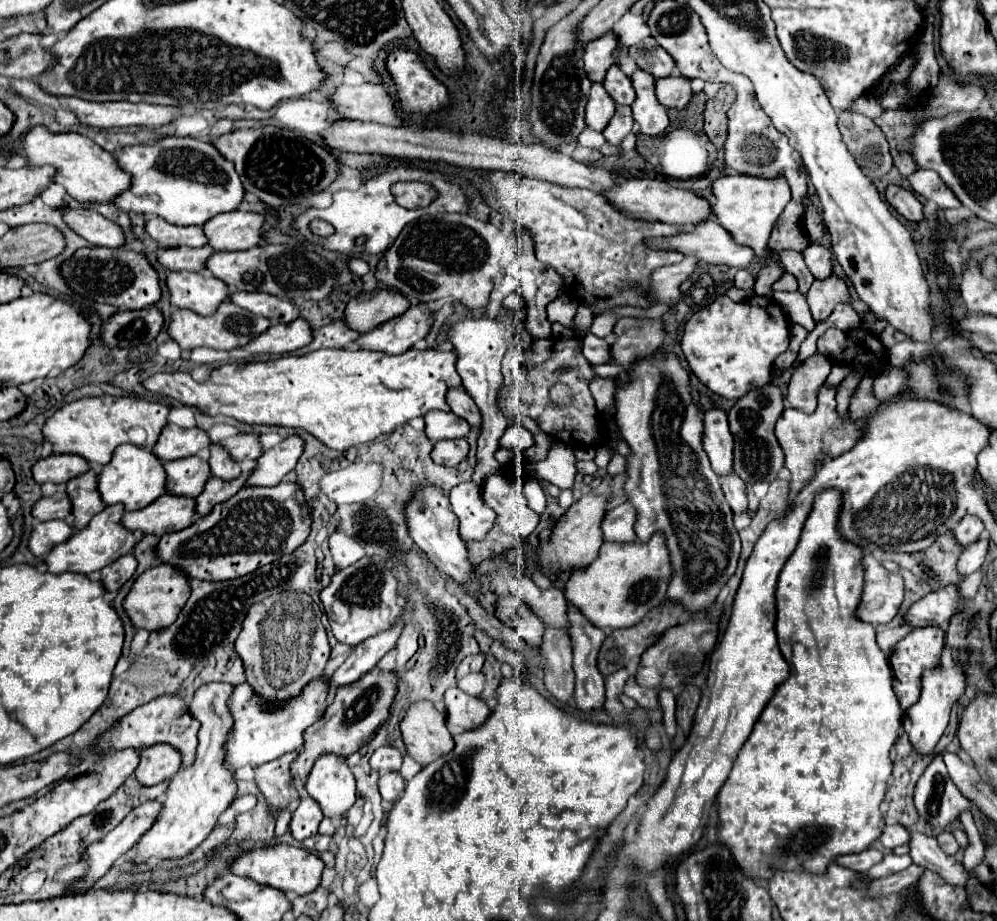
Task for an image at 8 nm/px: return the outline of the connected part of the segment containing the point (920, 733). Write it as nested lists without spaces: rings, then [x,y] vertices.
[[[953,662],[953,666],[949,666],[949,668],[937,666],[937,668],[927,670],[923,674],[923,678],[921,678],[921,698],[903,716],[903,728],[909,736],[909,740],[913,742],[913,746],[917,748],[917,752],[929,754],[935,748],[937,740],[943,736],[943,732],[947,728],[951,708],[961,698],[963,692],[965,692],[965,670],[961,666],[961,662]]]

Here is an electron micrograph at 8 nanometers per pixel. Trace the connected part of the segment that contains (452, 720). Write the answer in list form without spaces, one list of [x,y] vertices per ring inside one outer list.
[[[457,686],[449,688],[445,692],[445,708],[447,708],[449,724],[459,726],[463,730],[471,730],[471,728],[481,726],[491,712],[483,698],[469,696]]]

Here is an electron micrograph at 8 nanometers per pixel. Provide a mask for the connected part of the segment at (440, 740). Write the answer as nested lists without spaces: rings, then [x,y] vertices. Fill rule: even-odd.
[[[421,700],[407,708],[401,720],[401,736],[407,756],[421,766],[431,764],[453,748],[453,738],[445,726],[445,714],[439,712],[431,700]]]

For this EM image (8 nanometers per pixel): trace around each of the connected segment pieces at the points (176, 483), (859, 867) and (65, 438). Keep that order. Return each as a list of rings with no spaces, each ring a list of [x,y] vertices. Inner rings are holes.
[[[189,456],[173,462],[165,462],[167,472],[167,492],[177,496],[199,496],[201,488],[205,488],[205,480],[209,480],[209,464],[199,456]]]
[[[865,850],[865,852],[859,852],[859,854],[845,854],[845,856],[839,856],[837,864],[845,866],[845,868],[853,868],[857,872],[867,872],[871,866],[875,866],[877,862],[883,860],[883,852],[881,850]]]
[[[91,396],[81,398],[71,404],[65,404],[59,408],[43,426],[43,436],[47,442],[55,446],[55,452],[59,454],[79,454],[91,464],[105,466],[109,464],[113,450],[125,442],[129,442],[127,432],[133,426],[141,426],[147,432],[145,448],[151,450],[157,442],[157,436],[161,434],[161,428],[167,422],[169,408],[159,402],[147,402],[141,398],[115,398],[115,396]]]

